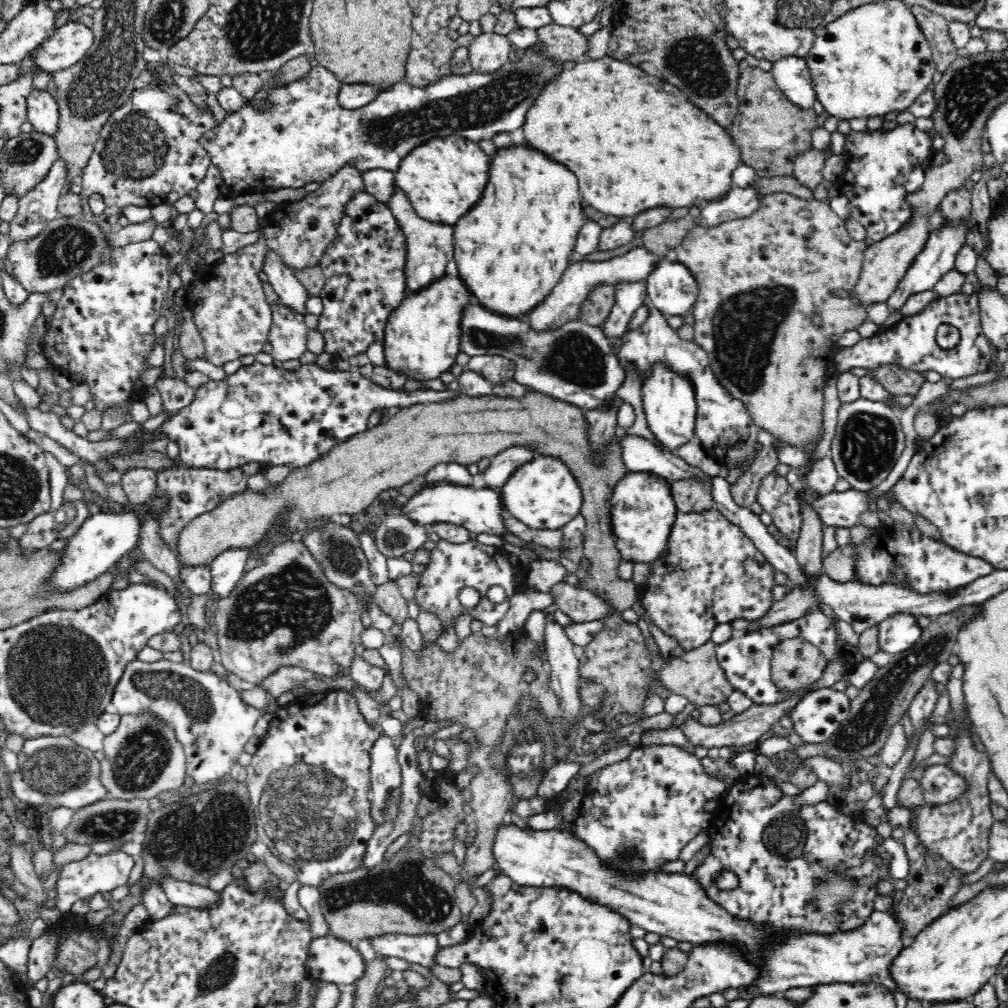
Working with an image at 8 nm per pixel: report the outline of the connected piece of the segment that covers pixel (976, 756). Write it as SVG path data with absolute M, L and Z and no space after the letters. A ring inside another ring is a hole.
M970 733L959 734L954 742L956 742L957 750L947 765L966 777L970 790L952 802L930 803L929 805L925 803L925 805L918 806L914 814L910 814L908 807L896 805L886 810L886 818L893 829L898 827L905 829L912 820L917 820L917 828L926 847L930 847L934 855L940 853L944 859L950 861L950 864L964 869L968 874L980 866L987 858L989 850L989 837L994 821L990 811L991 801L987 784L992 765L984 752L976 750Z

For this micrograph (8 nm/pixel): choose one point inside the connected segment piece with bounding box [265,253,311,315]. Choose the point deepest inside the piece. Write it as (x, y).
(291, 292)

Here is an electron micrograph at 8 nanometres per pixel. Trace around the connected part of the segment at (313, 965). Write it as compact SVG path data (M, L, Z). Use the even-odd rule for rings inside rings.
M330 935L312 940L306 969L314 979L334 983L342 988L355 984L364 976L367 962L348 941Z

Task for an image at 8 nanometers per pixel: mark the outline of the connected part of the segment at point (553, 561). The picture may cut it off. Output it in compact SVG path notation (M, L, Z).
M555 555L541 558L529 563L529 573L526 582L531 588L548 593L550 587L566 579L565 569Z

